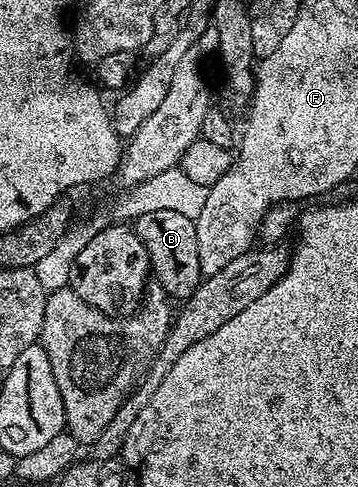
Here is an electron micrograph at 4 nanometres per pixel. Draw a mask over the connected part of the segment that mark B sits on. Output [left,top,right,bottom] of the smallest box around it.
[135,209,203,301]

